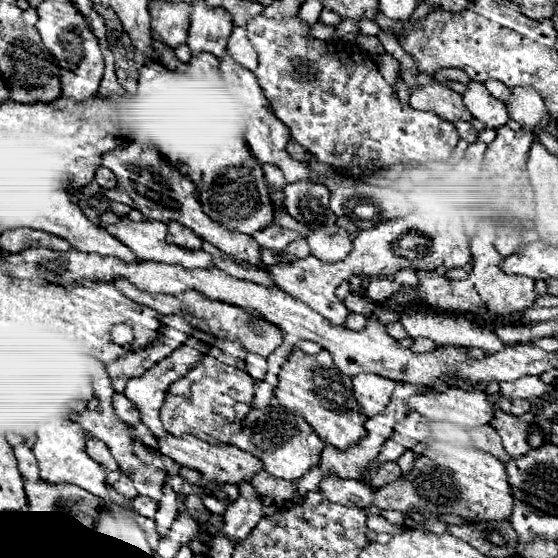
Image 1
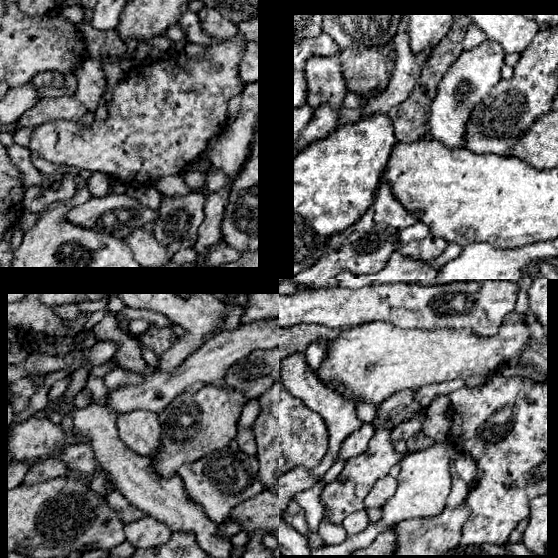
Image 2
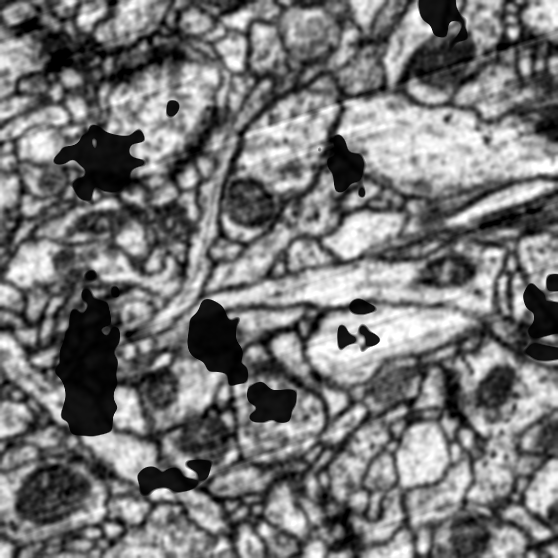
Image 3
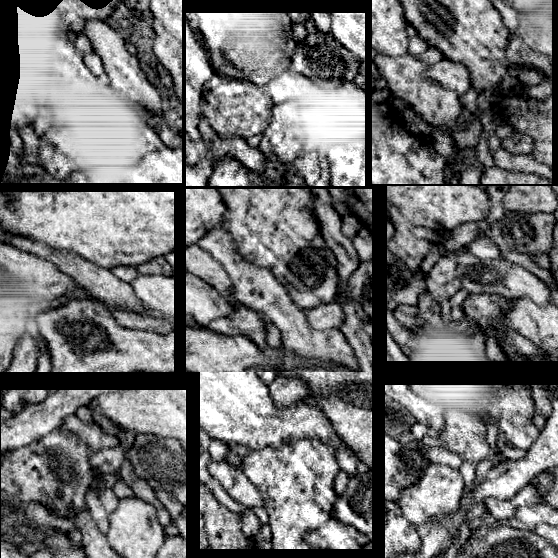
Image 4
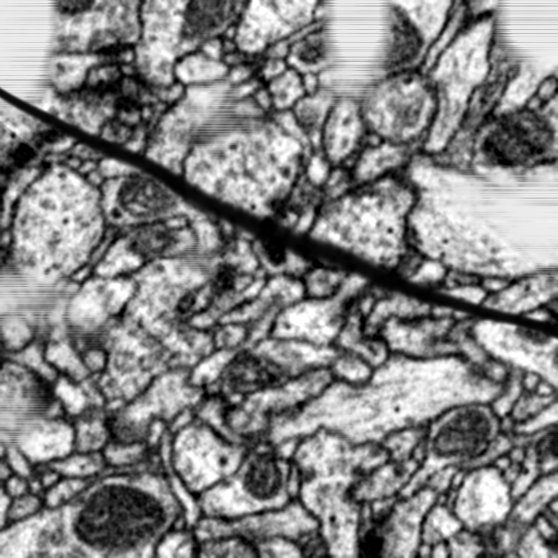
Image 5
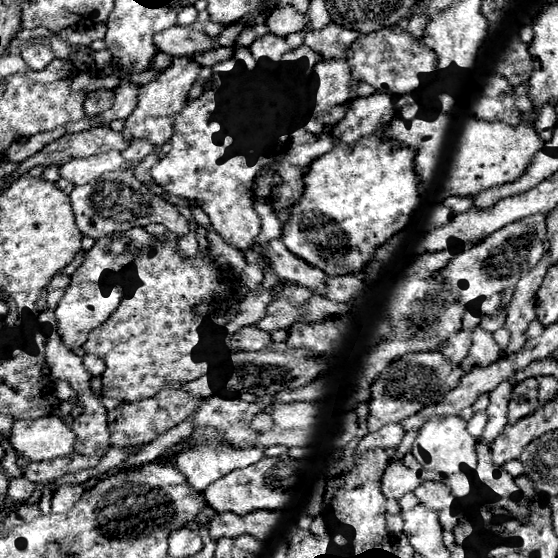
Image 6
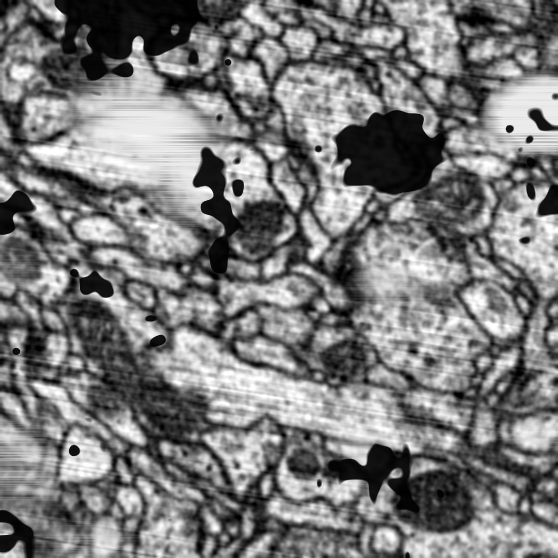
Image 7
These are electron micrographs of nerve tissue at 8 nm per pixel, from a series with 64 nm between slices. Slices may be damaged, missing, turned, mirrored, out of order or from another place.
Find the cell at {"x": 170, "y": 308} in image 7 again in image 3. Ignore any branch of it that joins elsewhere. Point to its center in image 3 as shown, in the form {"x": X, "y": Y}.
{"x": 306, "y": 253}

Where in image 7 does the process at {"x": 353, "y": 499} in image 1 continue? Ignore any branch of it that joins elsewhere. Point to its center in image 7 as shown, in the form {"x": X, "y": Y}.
{"x": 386, "y": 540}

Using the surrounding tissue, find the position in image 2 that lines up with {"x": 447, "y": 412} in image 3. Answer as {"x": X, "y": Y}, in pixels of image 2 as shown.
{"x": 451, "y": 442}

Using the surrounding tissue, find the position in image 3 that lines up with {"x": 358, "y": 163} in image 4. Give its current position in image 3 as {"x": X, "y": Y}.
{"x": 190, "y": 87}

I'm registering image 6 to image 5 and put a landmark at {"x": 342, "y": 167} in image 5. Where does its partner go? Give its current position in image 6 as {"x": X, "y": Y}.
{"x": 335, "y": 117}

